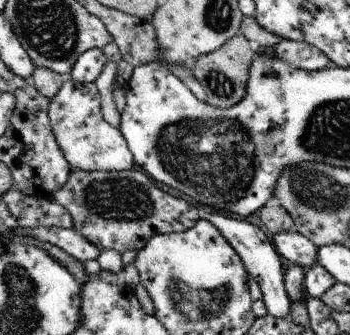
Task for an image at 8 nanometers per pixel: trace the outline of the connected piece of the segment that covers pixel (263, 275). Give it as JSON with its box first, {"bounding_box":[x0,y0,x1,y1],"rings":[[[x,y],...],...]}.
{"bounding_box":[202,210,292,319],"rings":[[[209,210],[206,214],[202,214],[202,216],[221,232],[221,235],[223,235],[241,258],[249,276],[259,284],[267,314],[273,315],[275,319],[287,318],[292,301],[289,299],[289,295],[287,295],[287,290],[285,289],[283,263],[281,263],[281,257],[272,242],[271,236],[262,227],[251,224],[241,217],[233,219],[228,214],[223,215],[221,212],[214,213],[212,210]]]}

